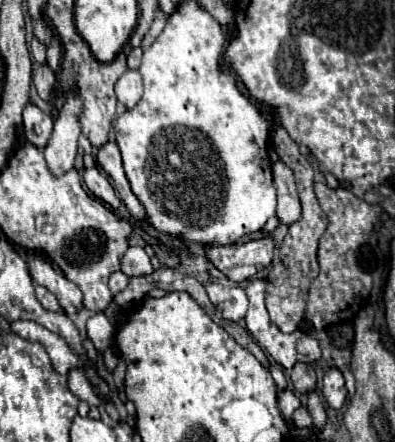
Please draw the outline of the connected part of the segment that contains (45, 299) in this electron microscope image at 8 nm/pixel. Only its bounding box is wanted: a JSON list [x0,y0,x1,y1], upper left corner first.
[35,285,61,311]

